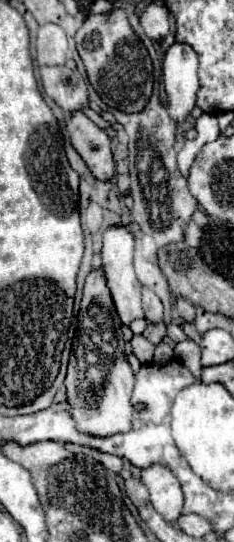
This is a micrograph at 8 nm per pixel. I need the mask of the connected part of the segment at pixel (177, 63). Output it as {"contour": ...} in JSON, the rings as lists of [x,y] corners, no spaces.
{"contour":[[[175,43],[163,61],[163,85],[169,103],[169,115],[175,123],[183,123],[197,105],[199,77],[197,53],[189,45]]]}

